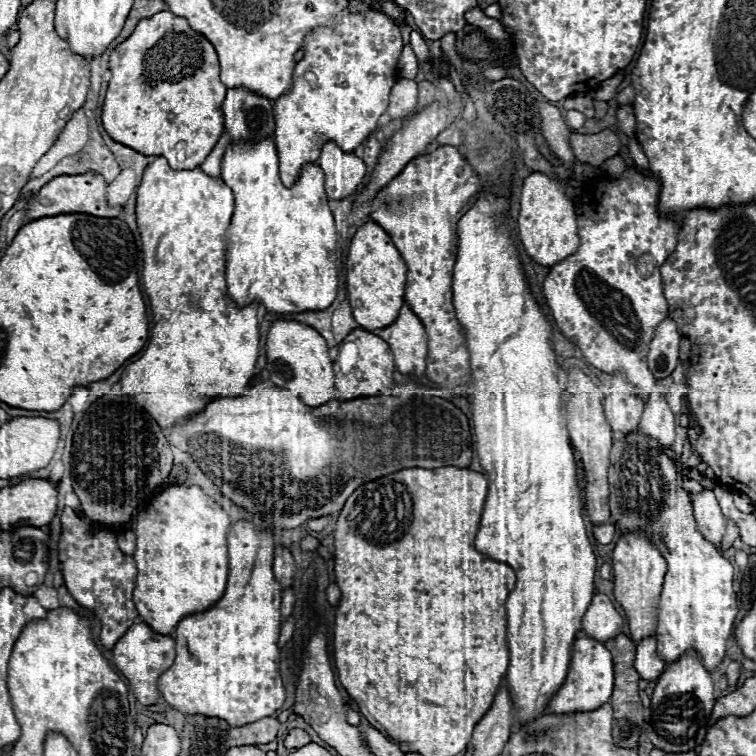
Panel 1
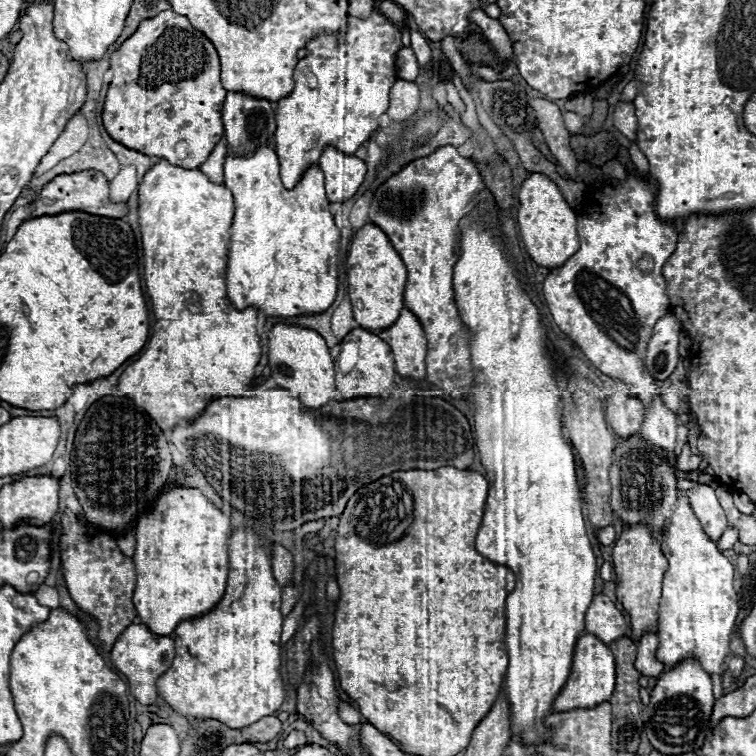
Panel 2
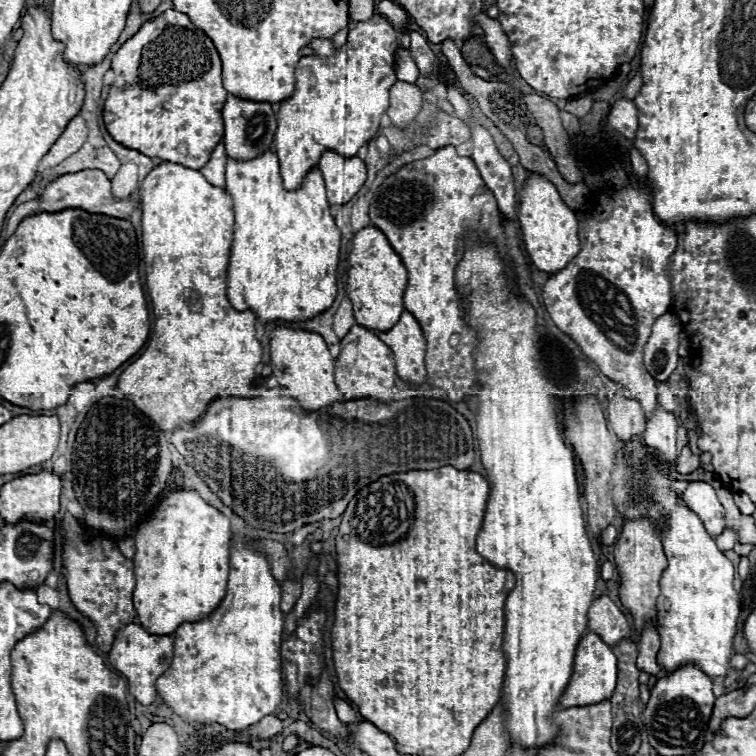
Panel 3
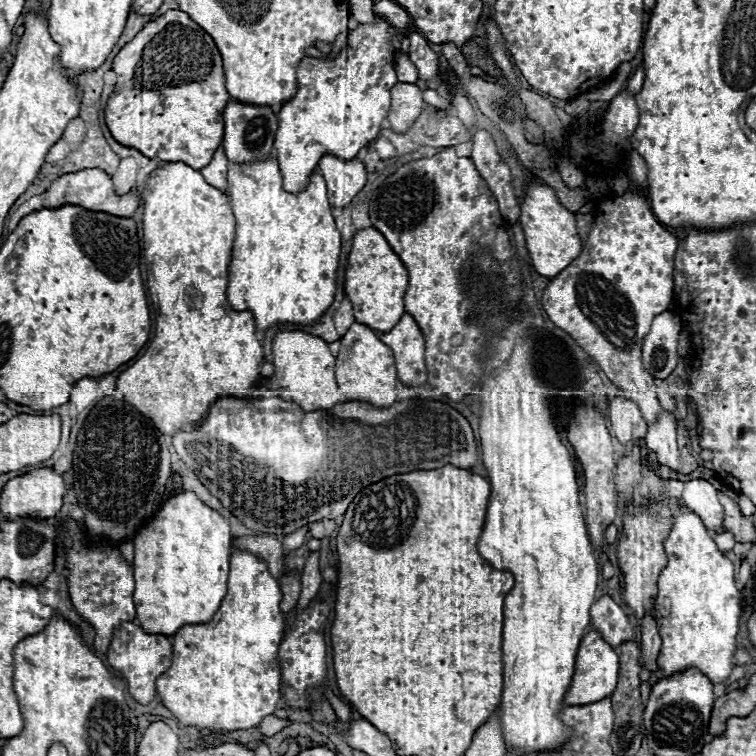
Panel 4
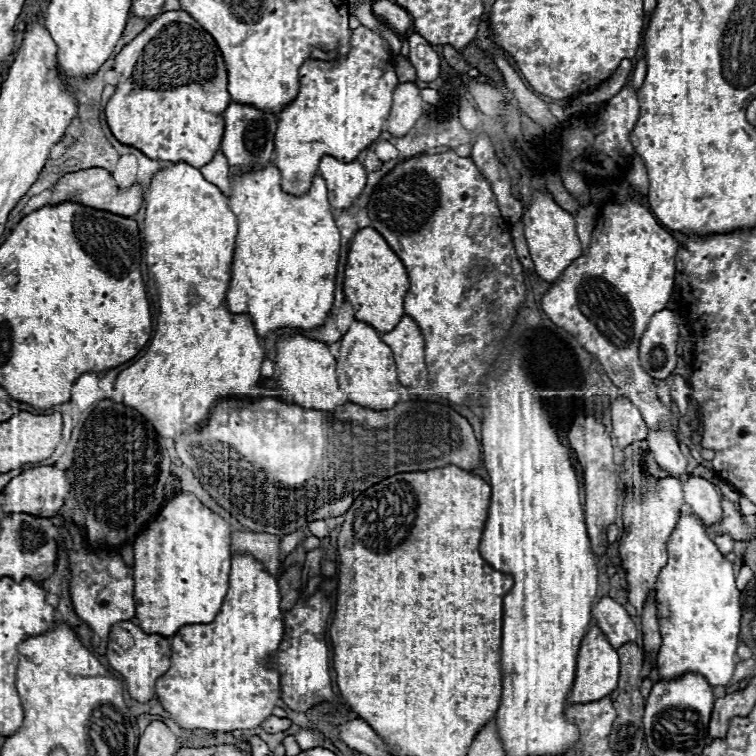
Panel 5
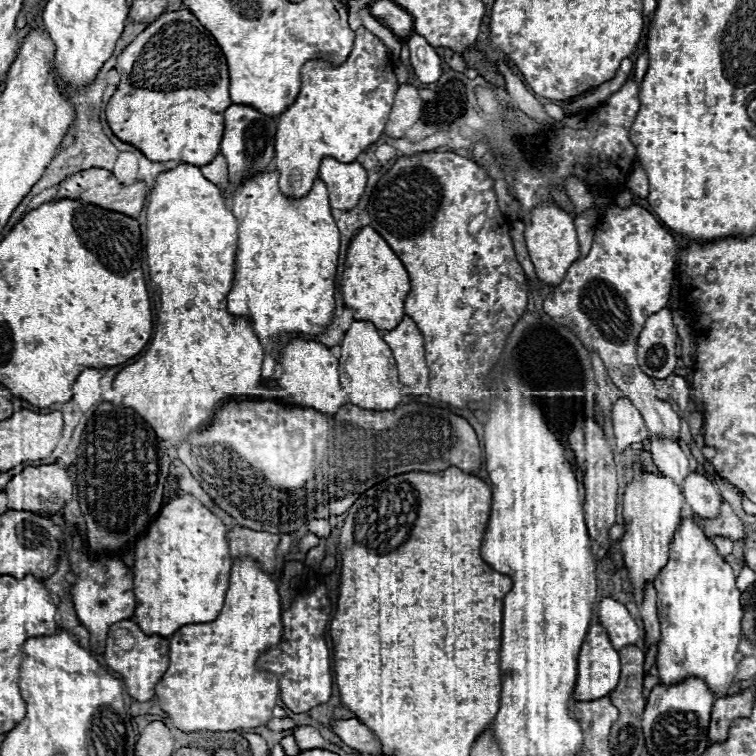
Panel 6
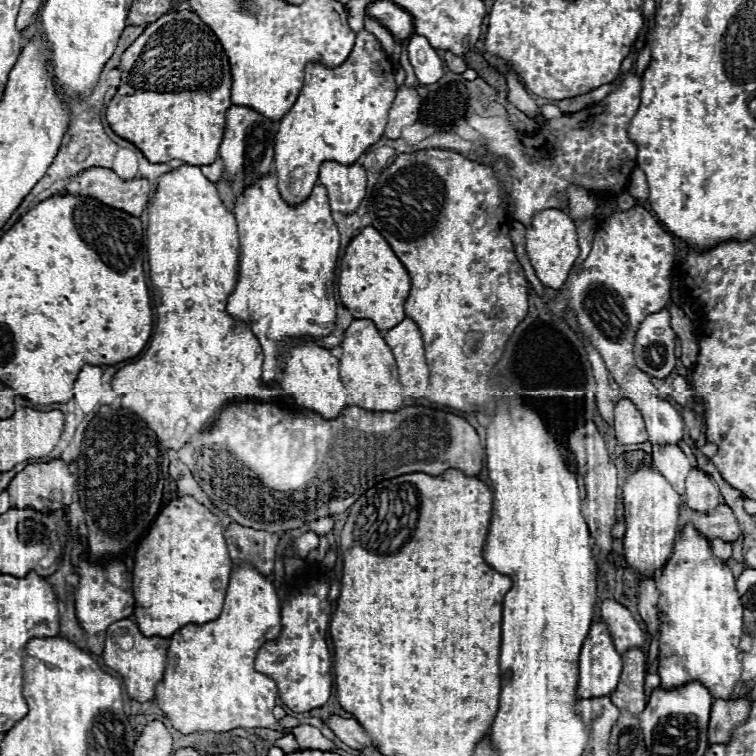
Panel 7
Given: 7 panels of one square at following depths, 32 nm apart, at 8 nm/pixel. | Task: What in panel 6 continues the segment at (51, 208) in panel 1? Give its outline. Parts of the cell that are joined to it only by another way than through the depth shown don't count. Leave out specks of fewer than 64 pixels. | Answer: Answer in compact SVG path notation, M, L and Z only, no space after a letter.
M88 168L76 174L66 176L60 186L58 186L58 194L54 196L54 200L64 200L64 198L72 198L72 200L80 200L84 204L92 204L92 206L100 206L112 212L122 212L126 216L138 216L142 206L144 206L144 198L146 198L148 186L144 182L134 182L130 186L122 186L118 184L118 180L114 178L114 174L110 170L104 168Z

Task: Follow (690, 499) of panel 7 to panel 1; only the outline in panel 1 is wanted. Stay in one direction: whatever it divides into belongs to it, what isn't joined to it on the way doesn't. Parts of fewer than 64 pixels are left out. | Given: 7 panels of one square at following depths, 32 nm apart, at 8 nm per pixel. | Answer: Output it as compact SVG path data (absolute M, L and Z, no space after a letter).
M704 488L698 494L690 494L692 496L692 504L694 504L694 518L696 518L696 526L702 532L702 536L712 542L716 548L722 548L722 538L726 532L726 520L724 514L714 498L714 492Z

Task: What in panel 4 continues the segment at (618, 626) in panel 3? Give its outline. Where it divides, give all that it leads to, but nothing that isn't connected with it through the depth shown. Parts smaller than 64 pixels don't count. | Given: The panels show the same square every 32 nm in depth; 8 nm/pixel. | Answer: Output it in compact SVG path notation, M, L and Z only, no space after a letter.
M602 596L592 604L592 608L590 608L590 626L596 632L600 632L600 636L610 646L618 646L622 642L634 640L634 636L636 636L634 626L630 624L628 616L624 614L624 610L610 596Z

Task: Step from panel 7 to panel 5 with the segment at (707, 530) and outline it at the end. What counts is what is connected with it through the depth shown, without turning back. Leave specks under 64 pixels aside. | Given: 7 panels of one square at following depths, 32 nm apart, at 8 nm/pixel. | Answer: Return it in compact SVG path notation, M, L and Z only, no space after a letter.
M724 498L724 518L714 528L708 528L708 534L730 534L734 536L734 540L748 542L750 538L754 538L754 528L748 526L742 514L738 514L736 506L728 498Z

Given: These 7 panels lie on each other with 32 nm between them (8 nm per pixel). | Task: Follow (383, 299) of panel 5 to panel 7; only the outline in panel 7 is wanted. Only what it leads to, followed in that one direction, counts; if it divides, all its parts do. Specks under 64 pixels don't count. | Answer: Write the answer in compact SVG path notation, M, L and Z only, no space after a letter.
M372 226L352 238L340 274L340 298L356 320L372 320L378 330L390 330L404 320L404 300L410 292L410 278L390 244Z

